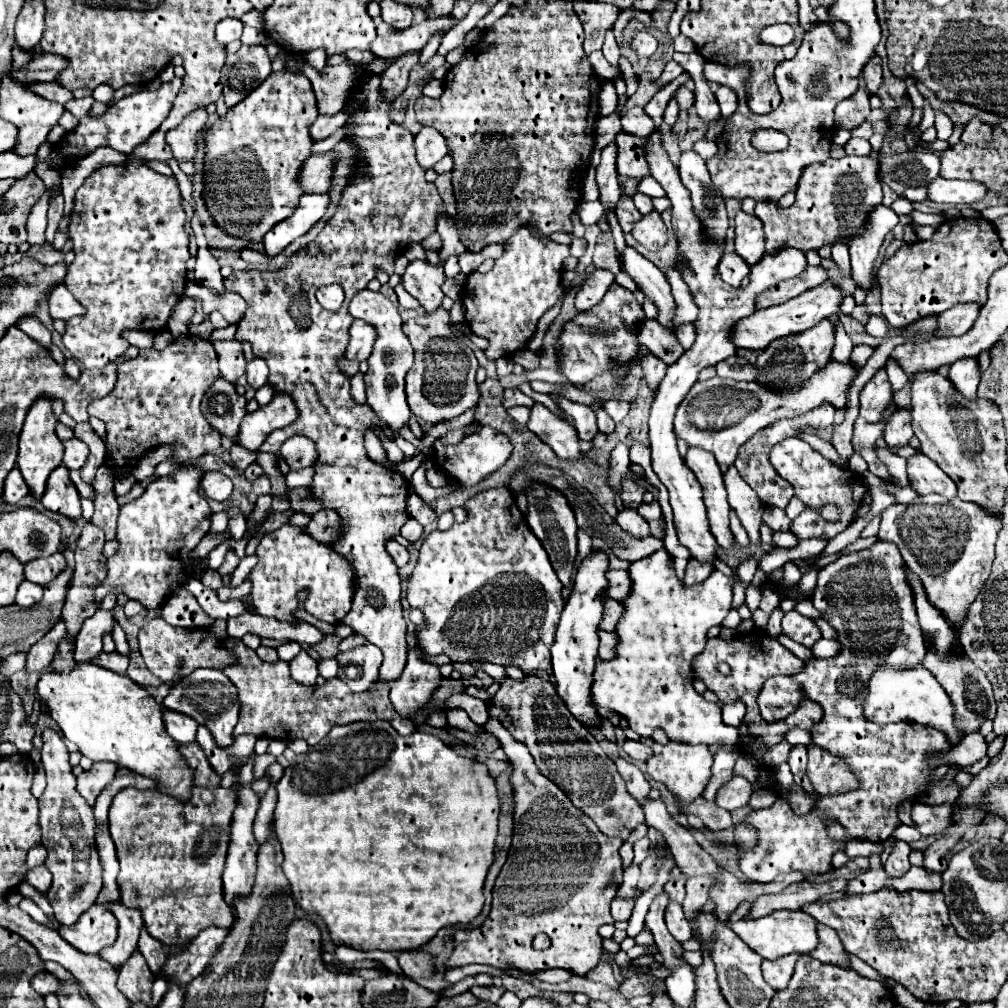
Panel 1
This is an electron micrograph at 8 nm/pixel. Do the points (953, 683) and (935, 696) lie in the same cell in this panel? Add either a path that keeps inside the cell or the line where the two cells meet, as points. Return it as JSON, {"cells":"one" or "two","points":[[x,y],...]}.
{"cells":"two","points":[[922,667],[927,668],[936,677],[940,686],[944,687],[953,706],[953,723],[955,723],[958,732],[963,735]]}

